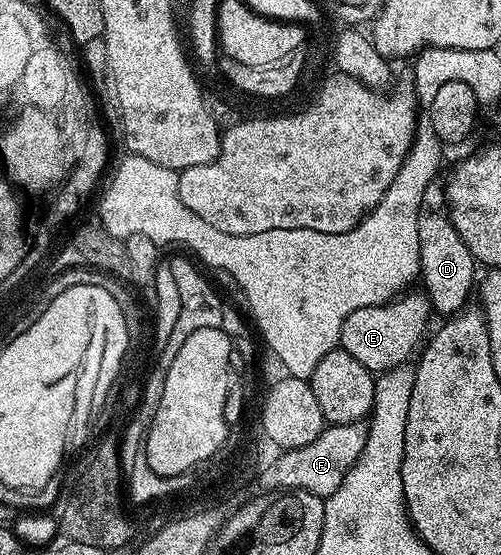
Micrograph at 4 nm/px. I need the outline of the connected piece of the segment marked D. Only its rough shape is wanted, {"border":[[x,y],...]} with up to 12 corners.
{"border":[[435,181],[420,201],[420,283],[449,317],[471,302],[474,254]]}

